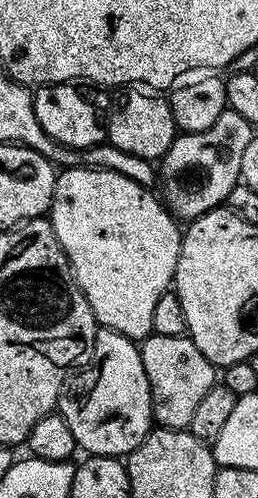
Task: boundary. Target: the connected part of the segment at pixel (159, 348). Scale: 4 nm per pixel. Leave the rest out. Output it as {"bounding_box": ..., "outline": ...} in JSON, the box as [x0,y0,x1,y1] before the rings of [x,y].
{"bounding_box":[139,333,217,431],"outline":[[[155,333],[139,344],[142,369],[150,381],[152,417],[156,427],[169,427],[175,431],[188,428],[194,421],[194,412],[202,402],[202,397],[217,386],[217,368],[201,353],[198,345],[187,334],[166,337]]]}

